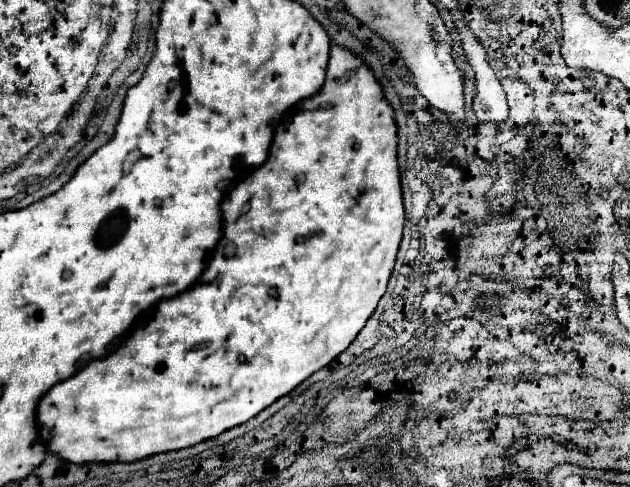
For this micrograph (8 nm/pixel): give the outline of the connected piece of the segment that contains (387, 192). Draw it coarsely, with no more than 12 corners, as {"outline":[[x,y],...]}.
{"outline":[[333,45],[195,285],[37,405],[67,463],[237,427],[387,289],[397,119]]}

